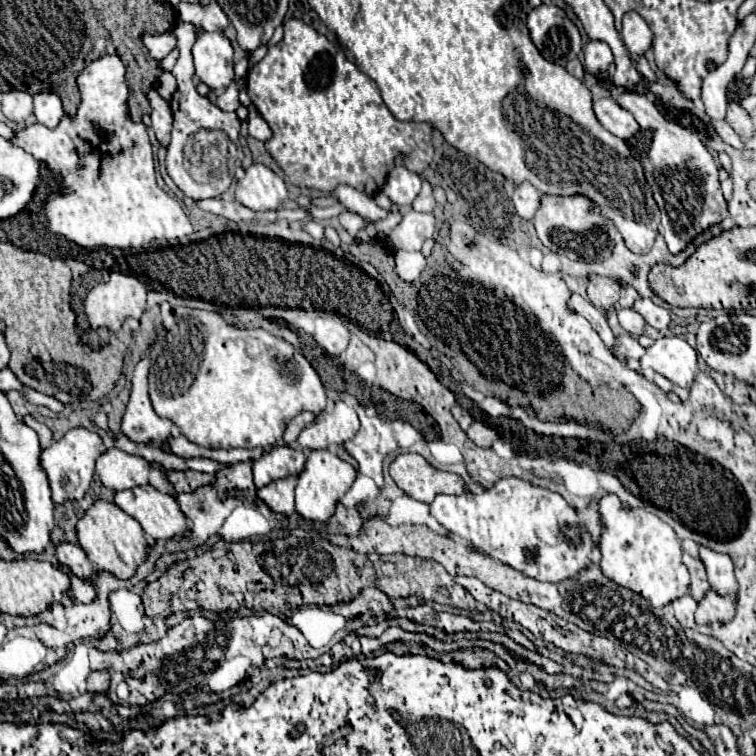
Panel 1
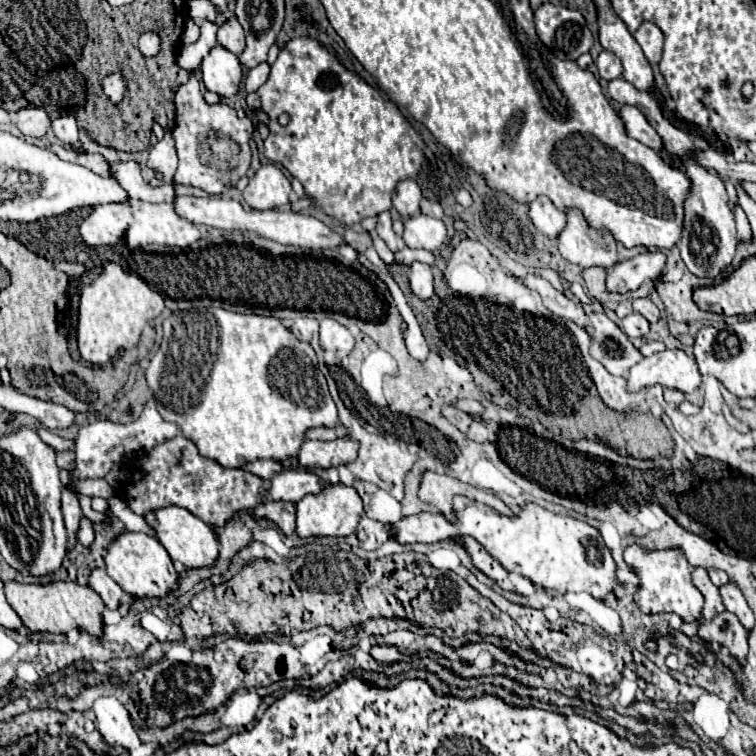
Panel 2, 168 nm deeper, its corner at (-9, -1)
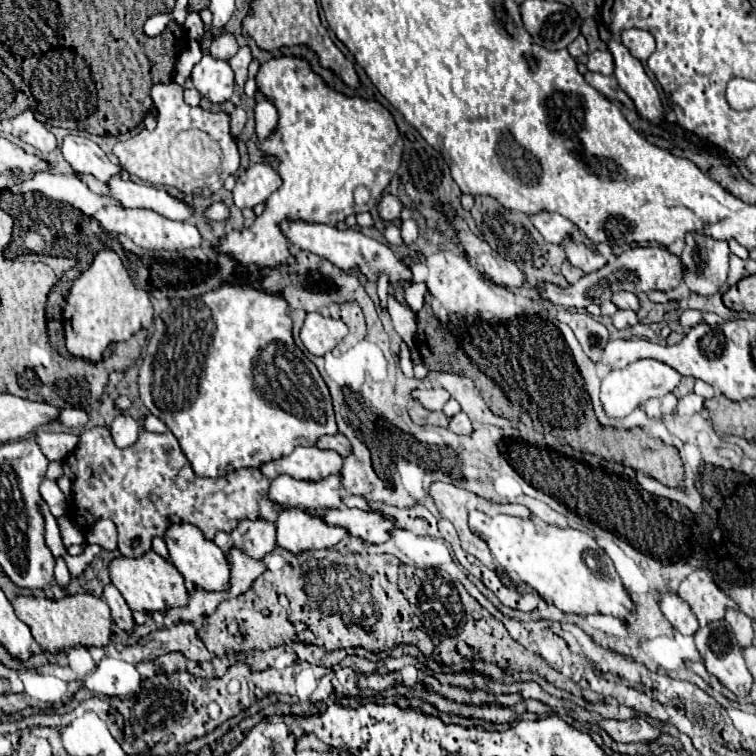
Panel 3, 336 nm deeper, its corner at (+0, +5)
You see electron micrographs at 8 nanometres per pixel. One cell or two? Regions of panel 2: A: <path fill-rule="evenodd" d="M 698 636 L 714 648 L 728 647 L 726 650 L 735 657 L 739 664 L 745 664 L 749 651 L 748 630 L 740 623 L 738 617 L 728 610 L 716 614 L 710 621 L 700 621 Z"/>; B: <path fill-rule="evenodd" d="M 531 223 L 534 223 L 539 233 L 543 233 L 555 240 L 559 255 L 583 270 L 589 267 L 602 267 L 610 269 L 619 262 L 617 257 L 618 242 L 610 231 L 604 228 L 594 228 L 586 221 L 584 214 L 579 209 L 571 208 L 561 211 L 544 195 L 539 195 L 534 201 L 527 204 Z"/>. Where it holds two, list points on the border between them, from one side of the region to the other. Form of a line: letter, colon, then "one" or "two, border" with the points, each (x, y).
A: one
B: two, border (565, 211), (565, 224), (555, 239)

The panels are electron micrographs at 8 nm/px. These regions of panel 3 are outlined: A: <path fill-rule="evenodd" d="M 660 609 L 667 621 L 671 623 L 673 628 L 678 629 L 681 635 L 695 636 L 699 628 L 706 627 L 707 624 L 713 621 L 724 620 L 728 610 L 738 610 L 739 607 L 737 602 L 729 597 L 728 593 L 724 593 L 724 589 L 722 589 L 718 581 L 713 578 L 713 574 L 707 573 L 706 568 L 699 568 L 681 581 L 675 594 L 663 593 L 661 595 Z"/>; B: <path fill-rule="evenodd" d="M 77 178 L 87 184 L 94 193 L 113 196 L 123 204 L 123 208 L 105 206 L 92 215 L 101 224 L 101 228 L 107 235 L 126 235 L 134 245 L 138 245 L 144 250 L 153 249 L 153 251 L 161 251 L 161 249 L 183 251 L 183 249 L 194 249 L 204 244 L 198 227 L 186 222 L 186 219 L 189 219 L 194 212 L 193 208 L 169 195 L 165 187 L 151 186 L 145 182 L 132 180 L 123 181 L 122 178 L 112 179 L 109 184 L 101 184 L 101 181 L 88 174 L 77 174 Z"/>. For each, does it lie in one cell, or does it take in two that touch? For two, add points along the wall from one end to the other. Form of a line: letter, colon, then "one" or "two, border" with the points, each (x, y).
A: two, border (675, 594), (689, 607), (700, 627)
B: two, border (123, 208), (151, 209), (173, 220), (185, 222)

